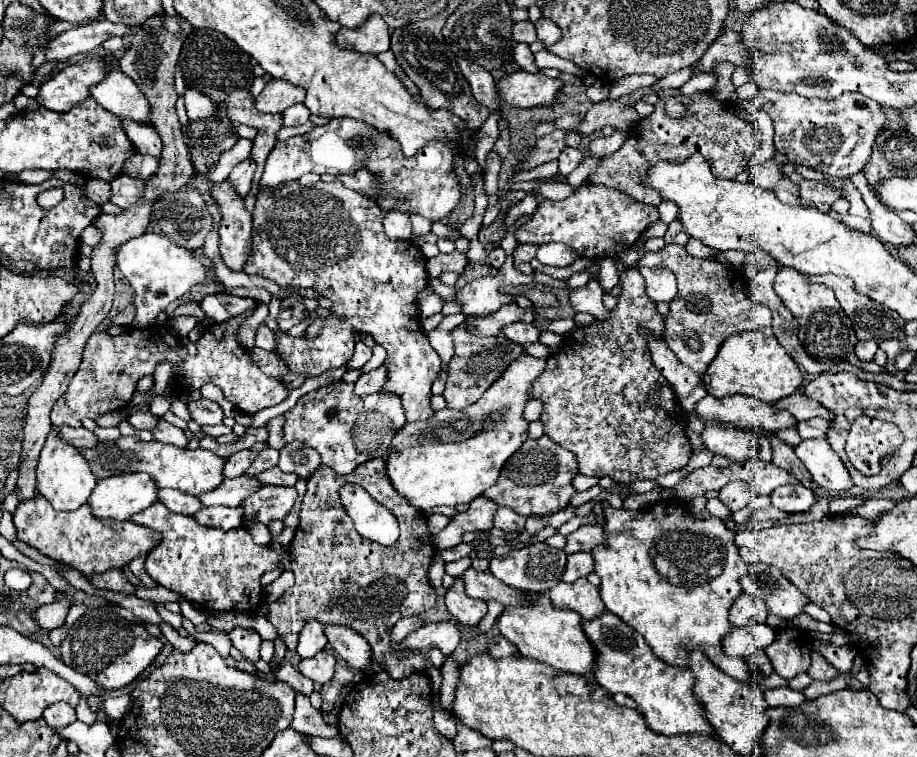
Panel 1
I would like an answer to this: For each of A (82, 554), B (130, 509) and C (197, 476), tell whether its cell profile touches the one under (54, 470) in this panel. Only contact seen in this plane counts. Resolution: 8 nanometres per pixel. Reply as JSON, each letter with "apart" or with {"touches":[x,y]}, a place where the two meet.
{"A":{"touches":[54,508]},"B":{"touches":[91,491]},"C":{"touches":[87,463]}}

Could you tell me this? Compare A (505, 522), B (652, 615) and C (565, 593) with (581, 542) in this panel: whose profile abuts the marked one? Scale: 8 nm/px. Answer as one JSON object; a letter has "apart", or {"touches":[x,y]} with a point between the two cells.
{"A":"apart","B":{"touches":[599,544]},"C":"apart"}

